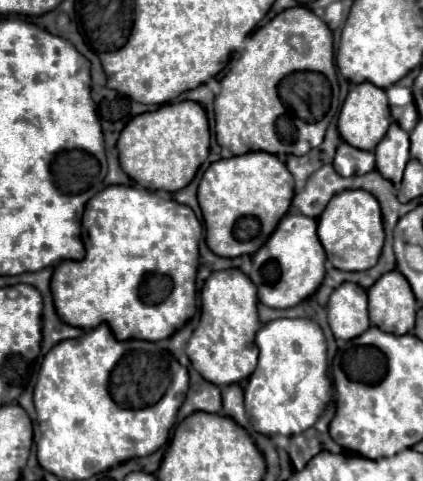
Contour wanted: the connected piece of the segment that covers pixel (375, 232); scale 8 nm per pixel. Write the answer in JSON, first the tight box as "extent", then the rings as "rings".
{"extent":[317,190,383,272],"rings":[[[343,190],[335,194],[325,212],[319,216],[317,236],[327,252],[327,260],[347,272],[369,270],[377,264],[381,248],[383,248],[383,222],[379,202],[367,190]]]}

